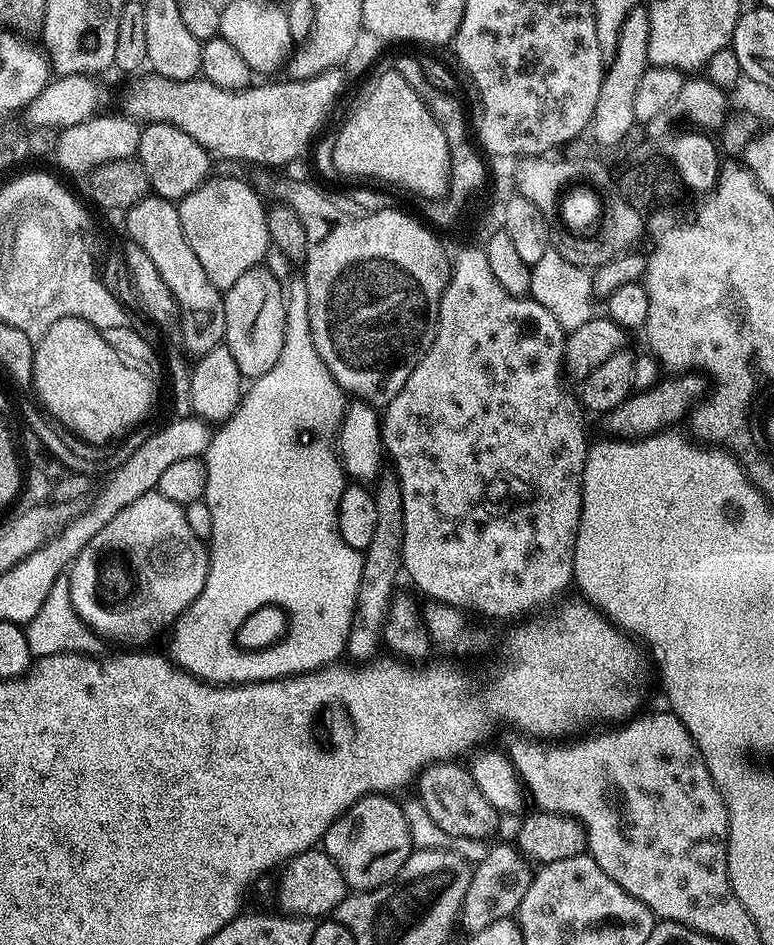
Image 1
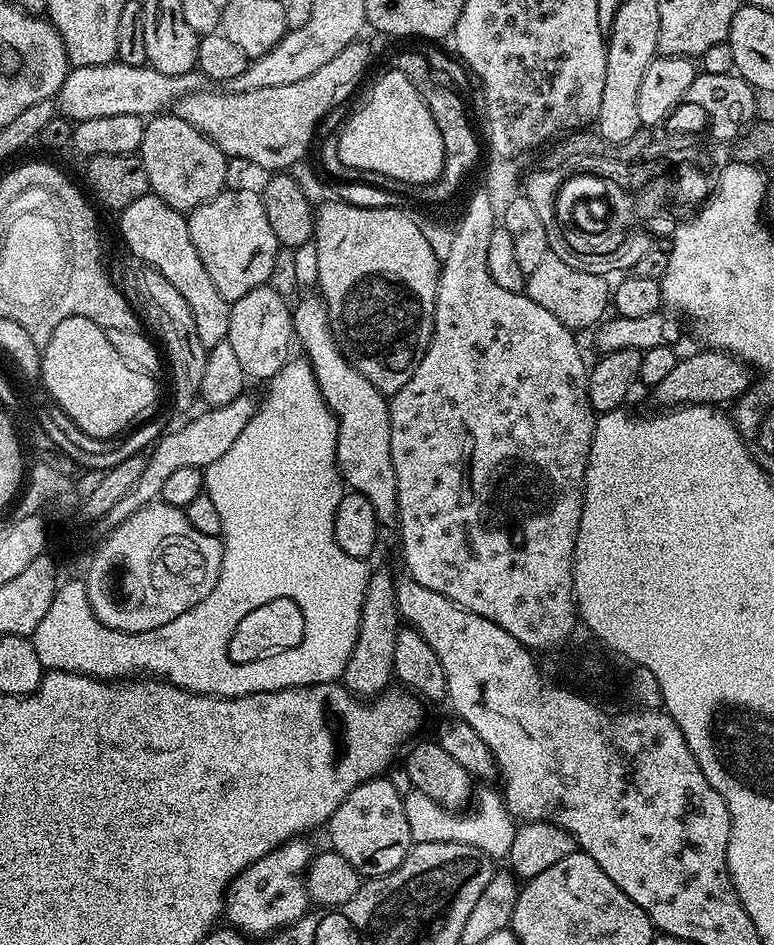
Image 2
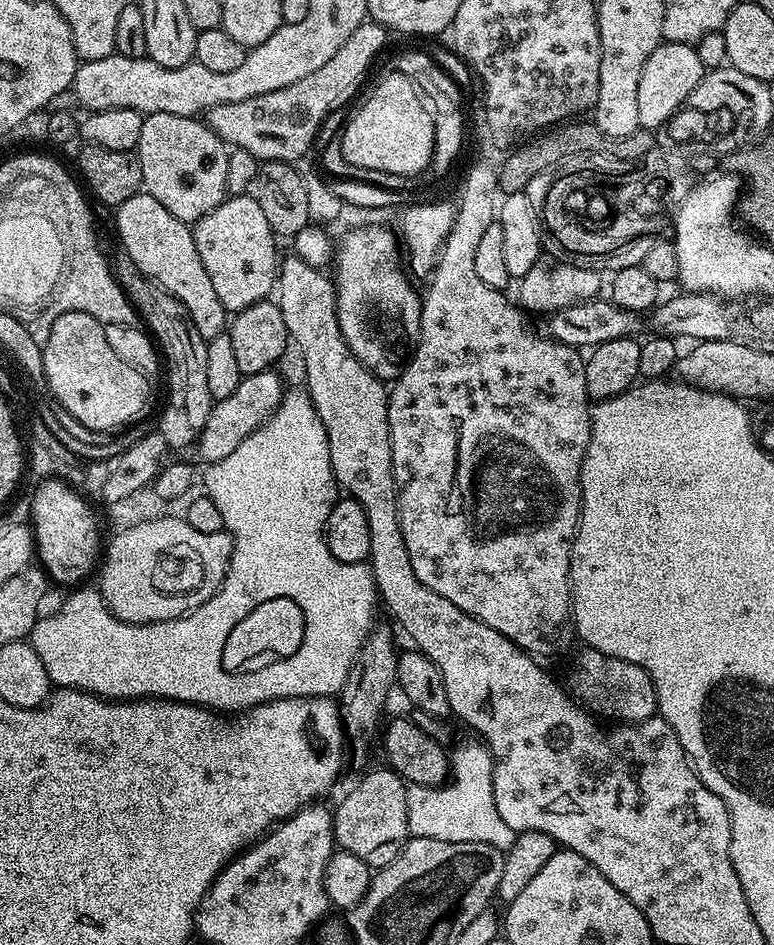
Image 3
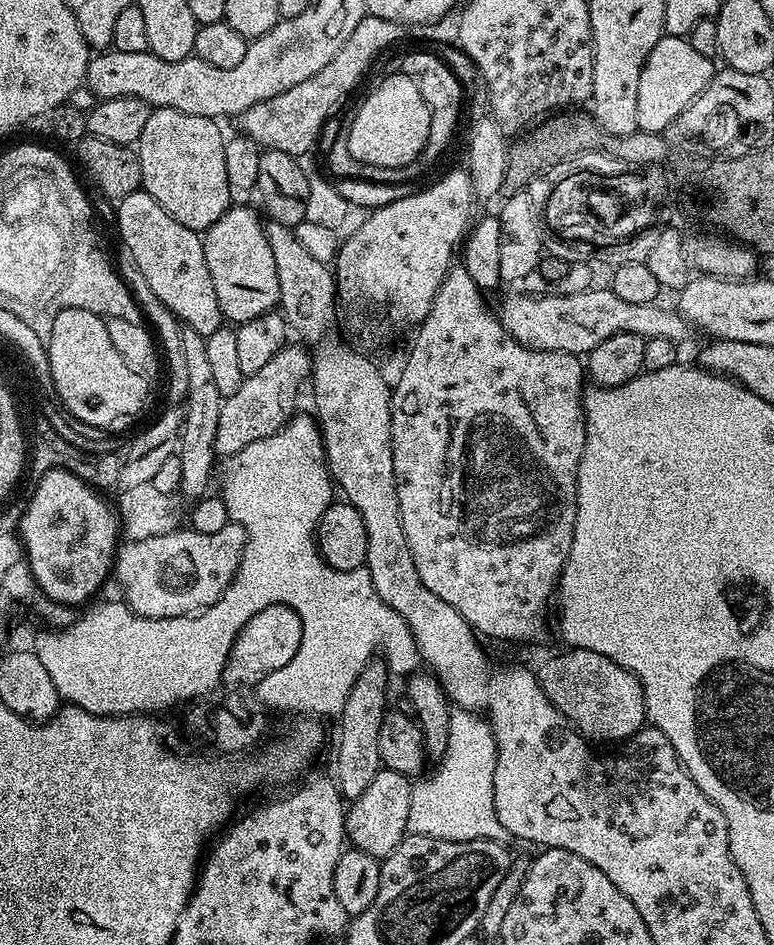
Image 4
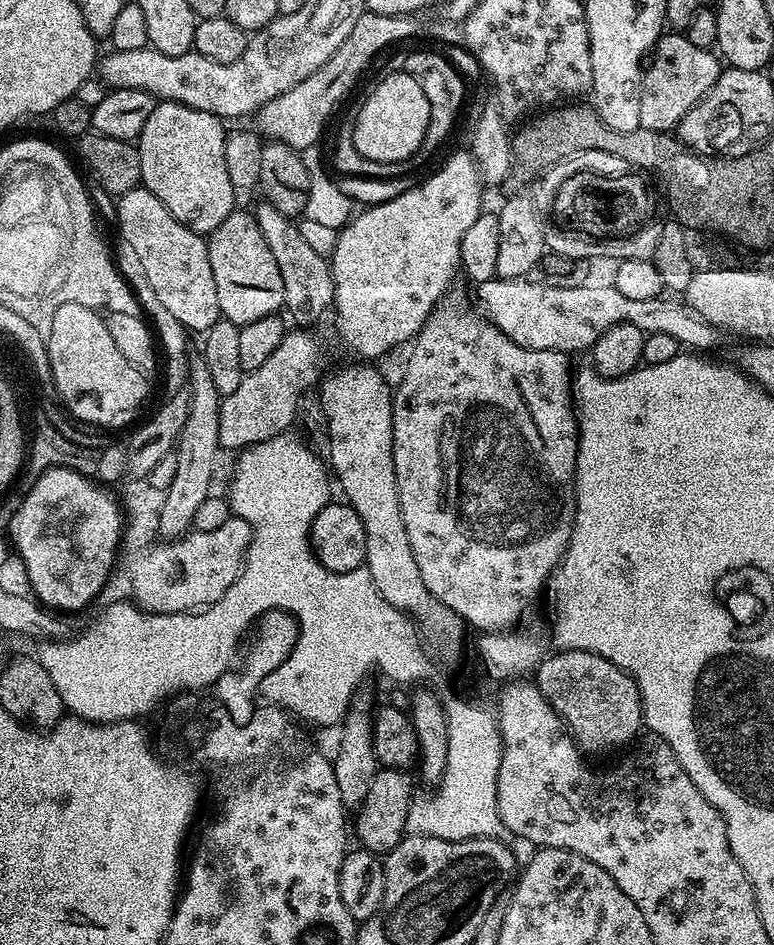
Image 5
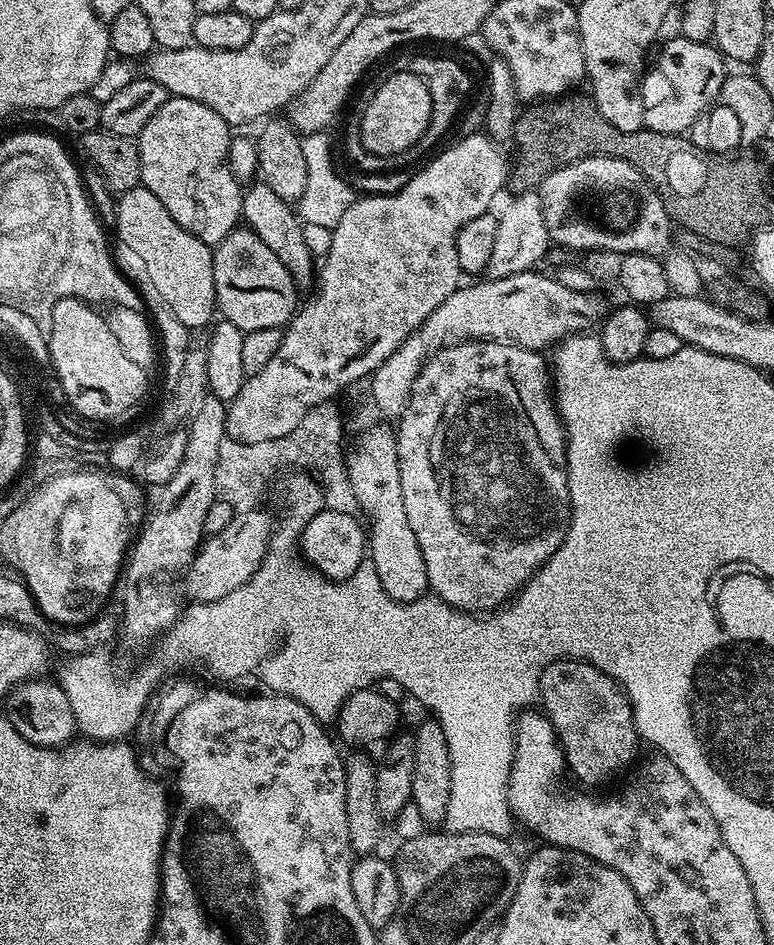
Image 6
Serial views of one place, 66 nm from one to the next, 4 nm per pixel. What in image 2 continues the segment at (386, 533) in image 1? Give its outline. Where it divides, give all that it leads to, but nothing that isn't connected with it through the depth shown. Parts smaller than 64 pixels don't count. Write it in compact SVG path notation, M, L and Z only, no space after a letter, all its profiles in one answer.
M386 569L369 571L366 594L362 598L362 618L358 622L358 636L350 650L342 683L353 696L375 698L389 687L388 679L394 673L394 642L402 626L402 617L396 601L396 580Z

